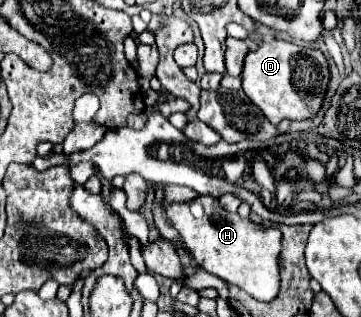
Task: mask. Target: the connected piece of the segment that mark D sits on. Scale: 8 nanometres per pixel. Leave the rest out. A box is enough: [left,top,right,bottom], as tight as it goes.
[241,40,329,124]

